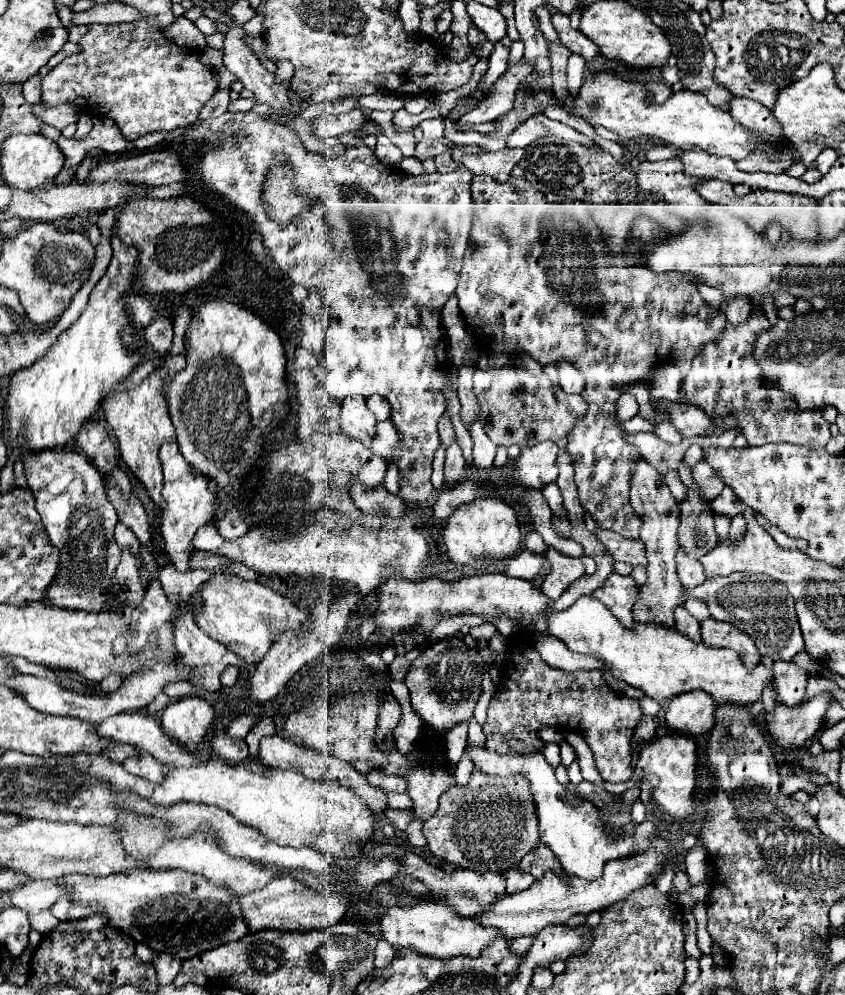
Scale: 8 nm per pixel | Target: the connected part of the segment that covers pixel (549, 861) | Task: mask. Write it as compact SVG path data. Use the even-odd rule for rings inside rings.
M542 842L536 846L536 850L532 850L528 856L524 856L524 860L518 864L518 870L528 872L534 876L534 880L540 880L546 872L554 872L560 874L560 862L556 860L556 856L552 856L552 850L548 850L548 846L544 846ZM534 856L534 858L530 858ZM528 864L534 864L534 868L526 868Z

